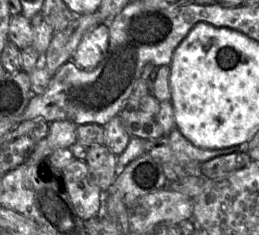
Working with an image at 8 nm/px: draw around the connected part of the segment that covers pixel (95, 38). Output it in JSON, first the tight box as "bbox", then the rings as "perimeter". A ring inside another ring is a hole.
{"bbox":[72,22,109,69],"perimeter":[[[102,22],[84,34],[72,61],[83,69],[94,69],[104,58],[108,46],[109,29],[107,24]]]}

